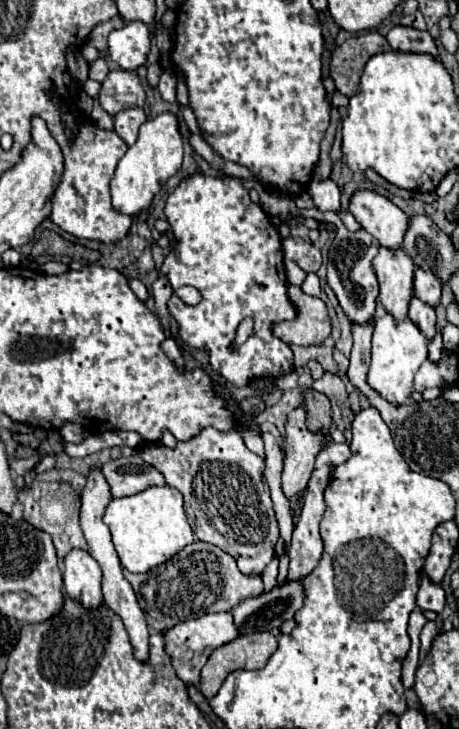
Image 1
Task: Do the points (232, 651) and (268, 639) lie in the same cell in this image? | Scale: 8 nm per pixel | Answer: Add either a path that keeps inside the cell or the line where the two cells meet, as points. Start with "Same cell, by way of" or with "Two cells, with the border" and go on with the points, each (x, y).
Same cell, by way of (250, 639)

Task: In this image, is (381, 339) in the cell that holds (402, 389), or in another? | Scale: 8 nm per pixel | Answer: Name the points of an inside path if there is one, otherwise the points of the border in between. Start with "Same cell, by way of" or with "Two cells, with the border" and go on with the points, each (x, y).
Same cell, by way of (406, 375)

